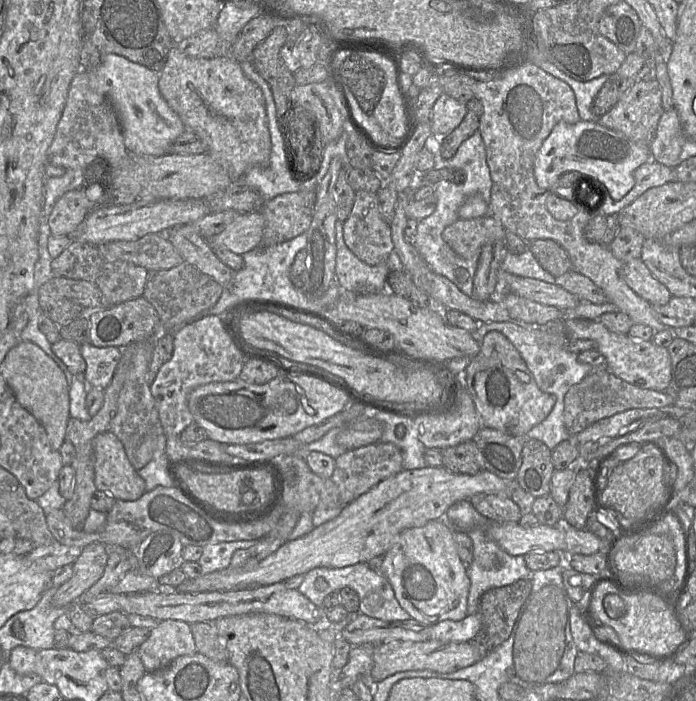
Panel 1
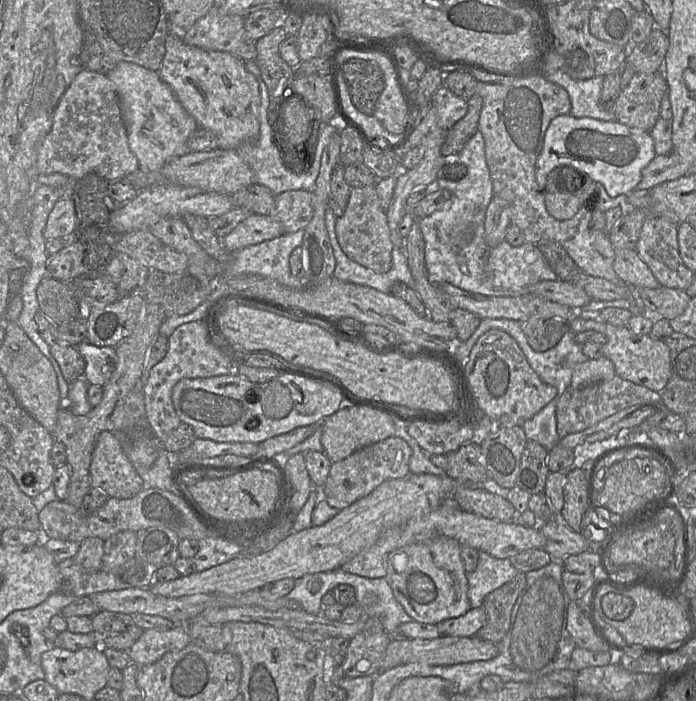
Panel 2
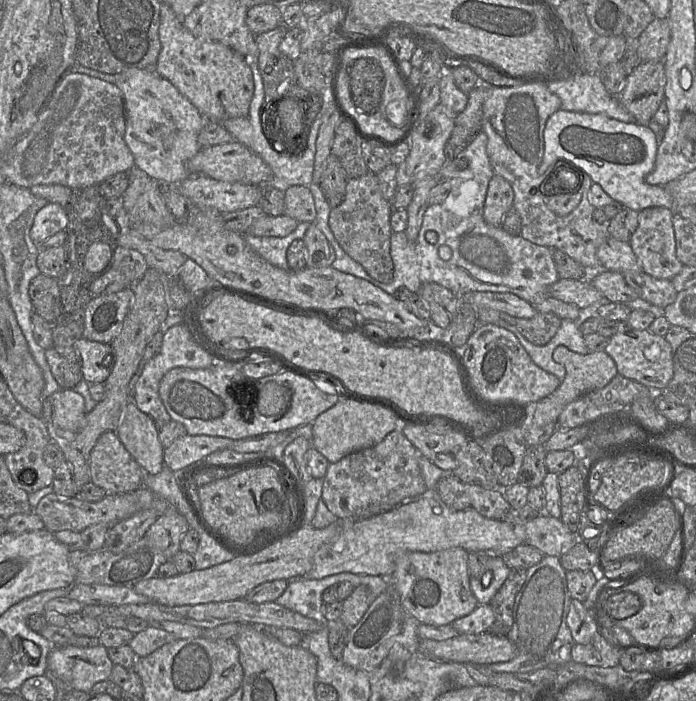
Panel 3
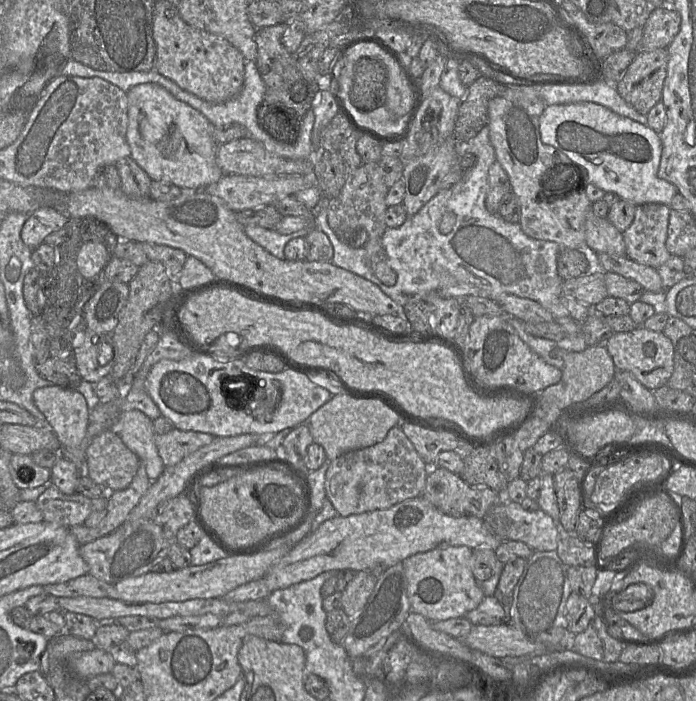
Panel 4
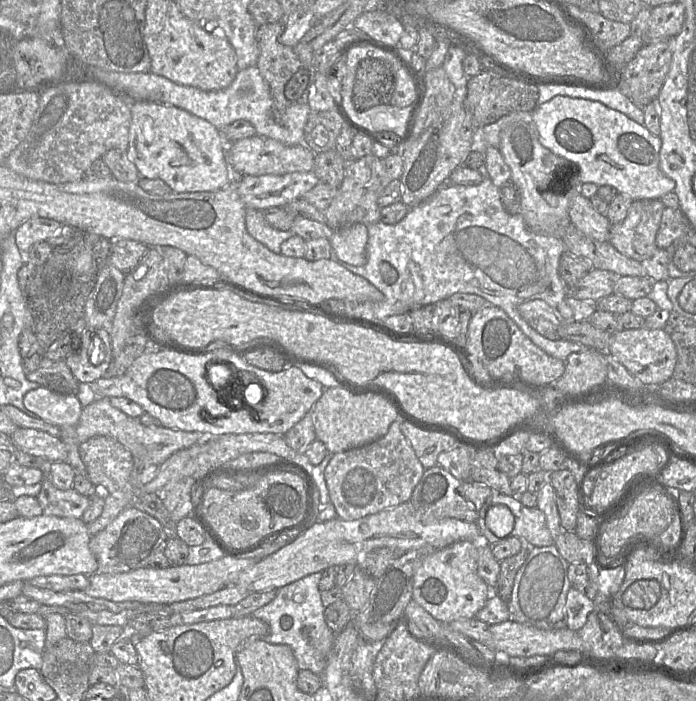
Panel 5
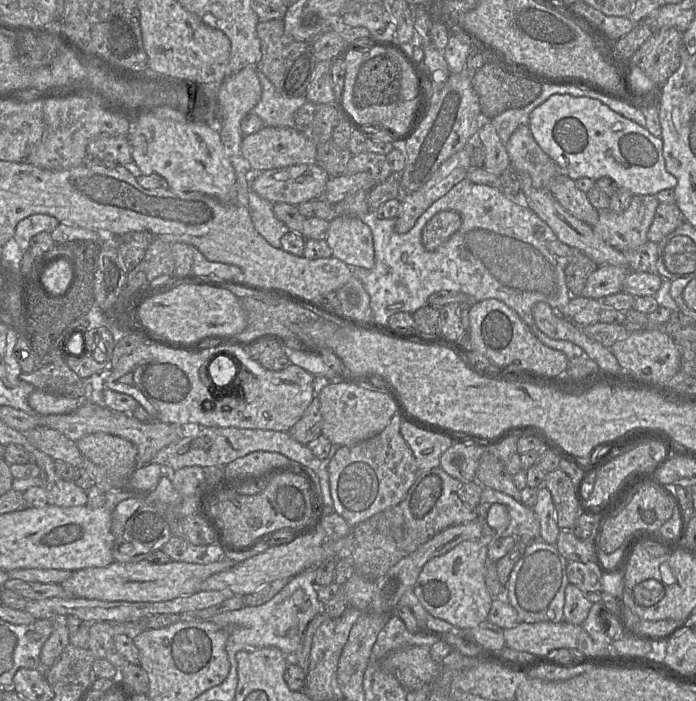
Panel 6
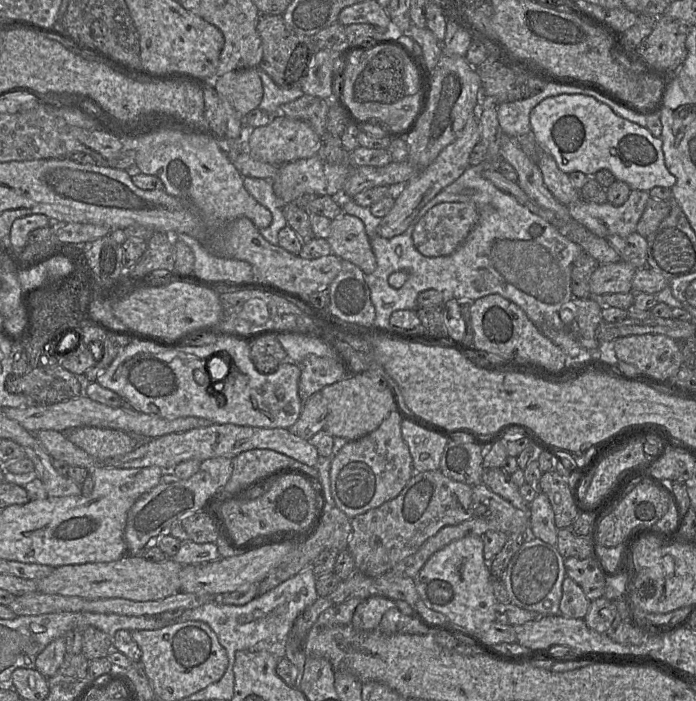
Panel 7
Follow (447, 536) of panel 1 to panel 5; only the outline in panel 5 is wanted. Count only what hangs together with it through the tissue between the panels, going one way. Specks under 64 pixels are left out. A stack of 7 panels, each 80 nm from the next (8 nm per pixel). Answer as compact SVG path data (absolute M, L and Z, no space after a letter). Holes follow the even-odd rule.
M458 541L428 556L413 578L412 599L441 623L474 618L492 594L491 588L478 574L479 544Z

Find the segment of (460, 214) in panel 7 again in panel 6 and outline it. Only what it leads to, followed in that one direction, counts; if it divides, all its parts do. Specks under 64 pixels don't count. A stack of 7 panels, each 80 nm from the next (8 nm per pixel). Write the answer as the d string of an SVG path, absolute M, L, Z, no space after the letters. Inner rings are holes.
M446 210L437 213L424 226L421 241L427 251L436 250L461 226L459 212Z

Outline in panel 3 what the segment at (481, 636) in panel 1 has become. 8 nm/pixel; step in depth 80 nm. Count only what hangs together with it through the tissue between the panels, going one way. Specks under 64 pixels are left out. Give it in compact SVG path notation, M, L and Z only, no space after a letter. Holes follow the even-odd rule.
M514 568L491 599L489 605L495 614L495 621L489 632L497 636L507 636L513 625L513 607L516 595L526 579L527 569Z

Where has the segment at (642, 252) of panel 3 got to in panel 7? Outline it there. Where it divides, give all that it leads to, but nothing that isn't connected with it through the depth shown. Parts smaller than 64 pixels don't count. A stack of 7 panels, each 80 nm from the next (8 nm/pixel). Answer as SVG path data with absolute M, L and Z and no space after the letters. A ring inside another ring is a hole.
M631 190L627 201L618 207L609 202L596 204L580 199L566 205L573 219L598 237L628 236L636 232L637 224L650 199L649 192Z

